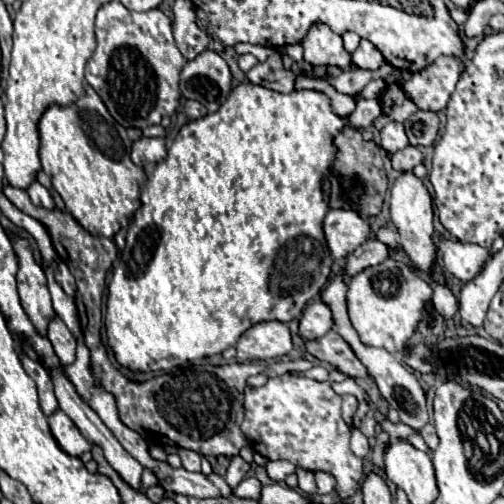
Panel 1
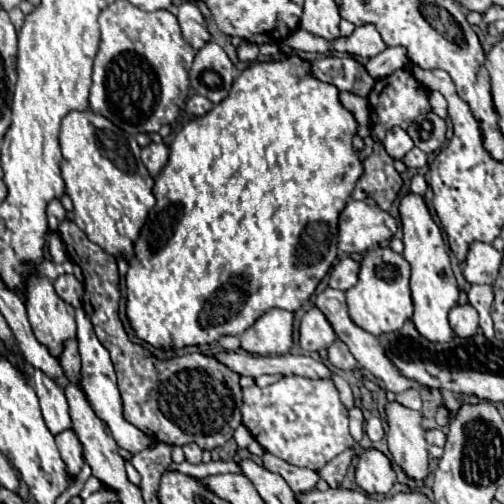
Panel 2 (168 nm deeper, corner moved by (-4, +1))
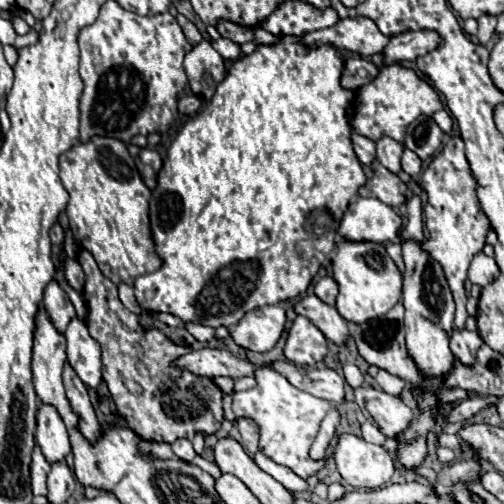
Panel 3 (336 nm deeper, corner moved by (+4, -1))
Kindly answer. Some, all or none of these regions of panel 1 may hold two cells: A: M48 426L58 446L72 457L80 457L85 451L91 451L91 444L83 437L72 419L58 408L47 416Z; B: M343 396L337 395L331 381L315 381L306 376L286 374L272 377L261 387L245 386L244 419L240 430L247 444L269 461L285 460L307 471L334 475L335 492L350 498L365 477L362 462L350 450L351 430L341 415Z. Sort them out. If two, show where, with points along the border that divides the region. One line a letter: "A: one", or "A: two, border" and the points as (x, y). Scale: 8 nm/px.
A: one
B: one

